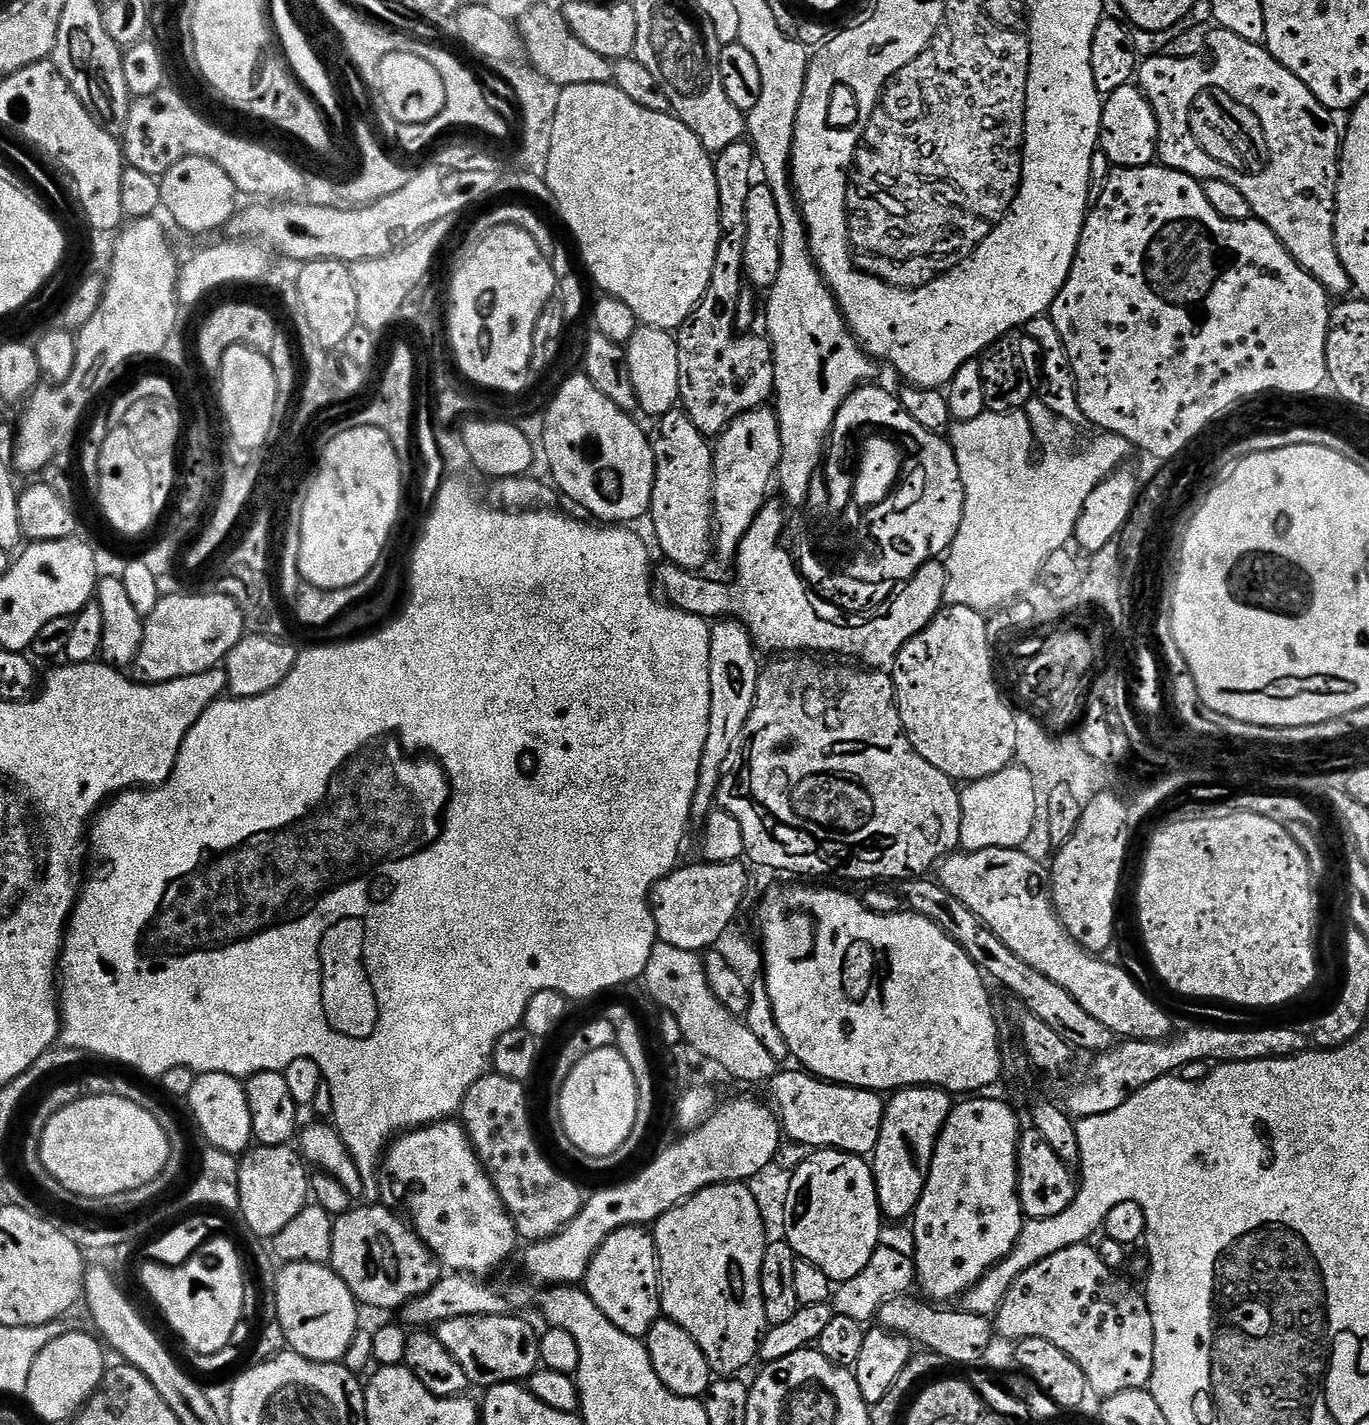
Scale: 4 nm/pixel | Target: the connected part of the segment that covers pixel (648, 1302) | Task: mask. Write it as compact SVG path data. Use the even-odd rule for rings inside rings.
M644 1226L619 1228L602 1242L586 1270L582 1287L588 1297L622 1330L631 1336L647 1337L654 1322L661 1319L660 1268L656 1265L656 1241Z

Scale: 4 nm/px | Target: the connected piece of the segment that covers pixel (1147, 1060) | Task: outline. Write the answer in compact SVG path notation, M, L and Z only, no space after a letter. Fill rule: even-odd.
M1222 1026L1226 1028L1188 1028L1185 1032L1177 1031L1168 1037L1167 1040L1124 1040L1101 1052L1095 1057L1096 1060L1088 1068L1088 1073L1073 1086L1068 1092L1068 1104L1066 1108L1073 1117L1097 1116L1106 1114L1110 1110L1118 1110L1122 1102L1126 1102L1138 1090L1150 1086L1150 1082L1158 1082L1163 1076L1171 1076L1179 1073L1182 1066L1190 1062L1202 1062L1203 1060L1221 1064L1237 1064L1238 1062L1254 1062L1255 1060L1281 1060L1291 1056L1300 1056L1309 1051L1310 1040L1307 1035L1300 1033L1296 1028L1276 1027L1269 1032L1266 1027L1238 1026L1242 1028L1228 1028L1232 1026Z

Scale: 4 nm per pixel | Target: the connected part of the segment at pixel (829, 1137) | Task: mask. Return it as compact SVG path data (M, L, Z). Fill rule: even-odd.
M777 1071L770 1081L771 1103L778 1113L783 1135L789 1141L804 1144L811 1150L837 1148L839 1152L863 1157L875 1152L884 1121L885 1097L868 1088L830 1084L807 1071L795 1071Z

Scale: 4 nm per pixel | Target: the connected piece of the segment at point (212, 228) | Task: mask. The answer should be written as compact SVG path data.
M182 158L166 174L159 177L160 189L162 190L162 208L168 216L180 228L188 232L216 232L233 223L237 215L236 199L238 193L234 182L230 182L230 174L222 170L210 158Z

